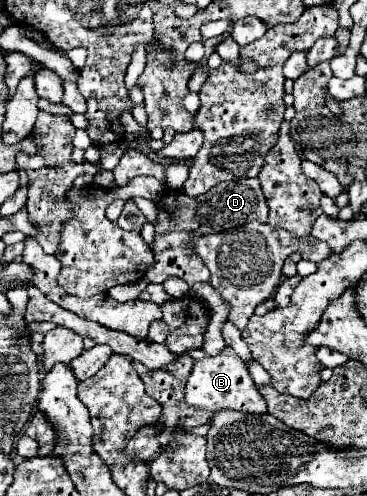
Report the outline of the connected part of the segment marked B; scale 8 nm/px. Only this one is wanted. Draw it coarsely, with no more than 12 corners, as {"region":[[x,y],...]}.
{"region":[[232,348],[194,362],[186,402],[264,414],[246,364]]}

